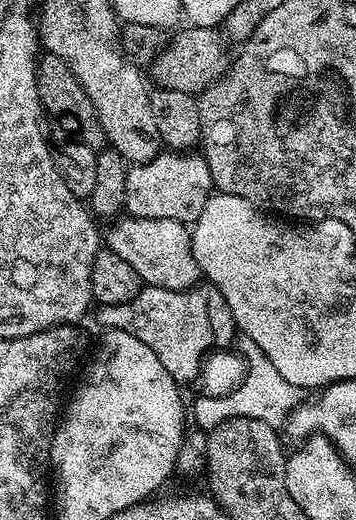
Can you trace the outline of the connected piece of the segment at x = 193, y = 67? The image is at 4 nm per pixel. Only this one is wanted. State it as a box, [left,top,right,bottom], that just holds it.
[148,26,232,97]

